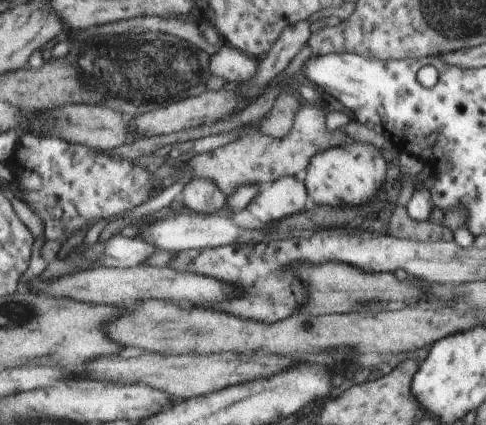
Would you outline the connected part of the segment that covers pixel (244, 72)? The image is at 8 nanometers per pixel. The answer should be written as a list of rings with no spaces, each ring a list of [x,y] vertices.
[[[225,42],[218,53],[206,59],[209,74],[221,76],[228,82],[248,83],[260,70],[245,51]]]

